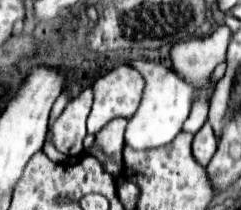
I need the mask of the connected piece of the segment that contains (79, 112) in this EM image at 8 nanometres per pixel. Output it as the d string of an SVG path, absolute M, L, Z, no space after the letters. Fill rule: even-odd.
M84 89L76 99L72 99L66 109L62 111L62 115L56 119L52 133L54 133L54 145L60 153L64 153L66 157L80 157L84 153L84 137L86 137L86 119L92 107L92 89Z

